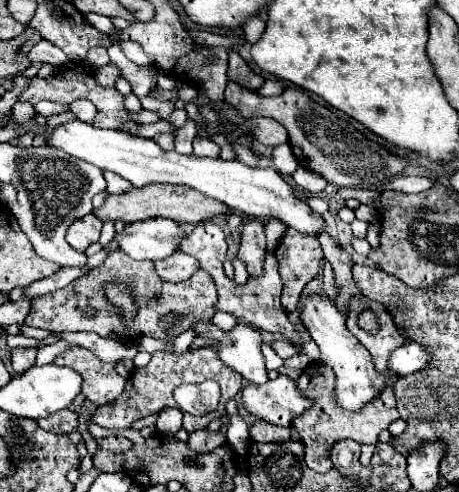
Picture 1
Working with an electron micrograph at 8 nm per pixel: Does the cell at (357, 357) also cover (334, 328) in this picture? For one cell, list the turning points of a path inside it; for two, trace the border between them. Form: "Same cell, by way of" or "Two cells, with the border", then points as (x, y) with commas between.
Same cell, by way of (340, 346)

